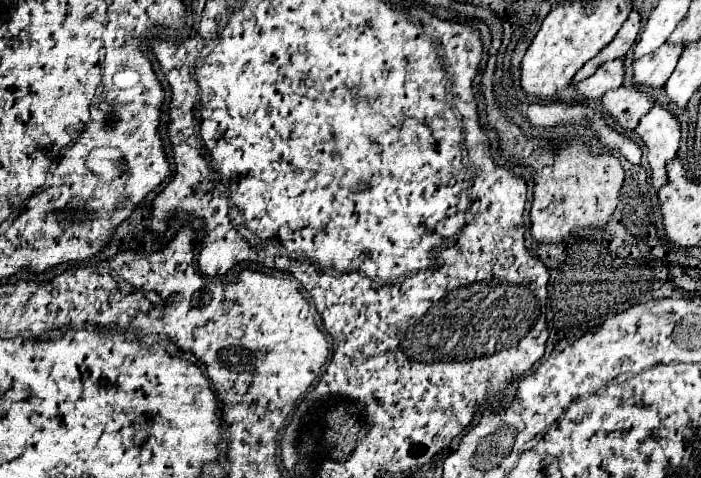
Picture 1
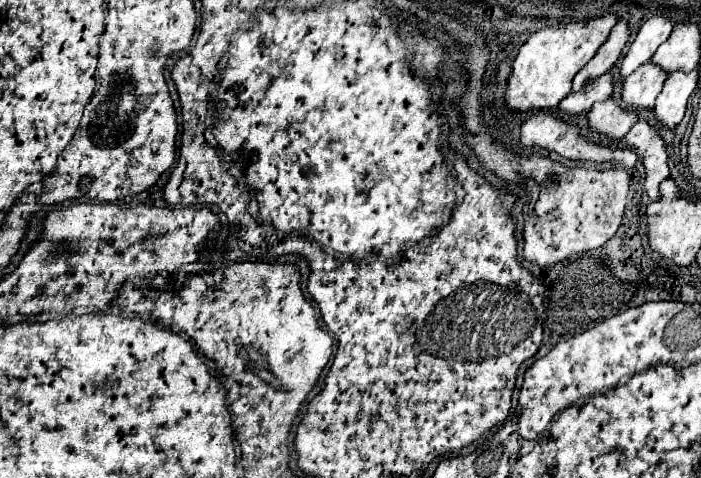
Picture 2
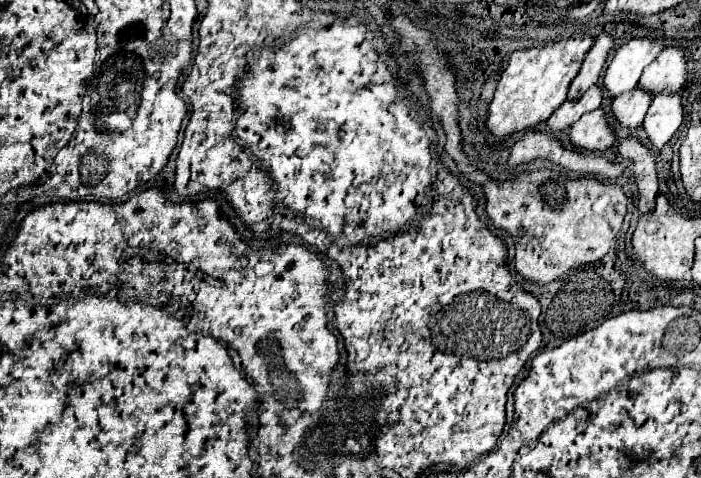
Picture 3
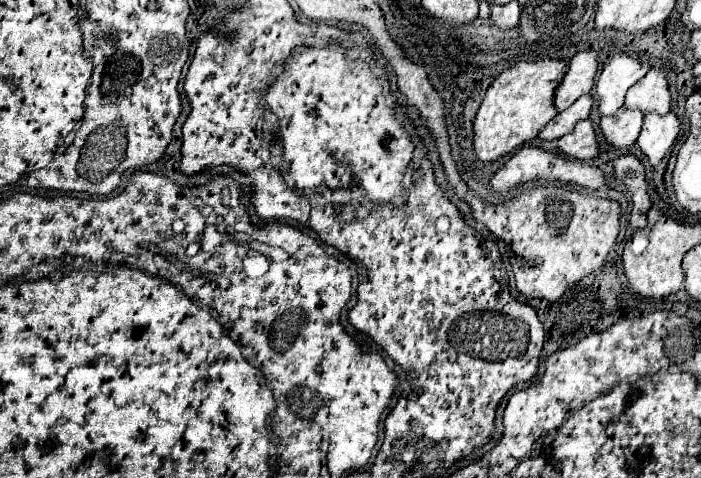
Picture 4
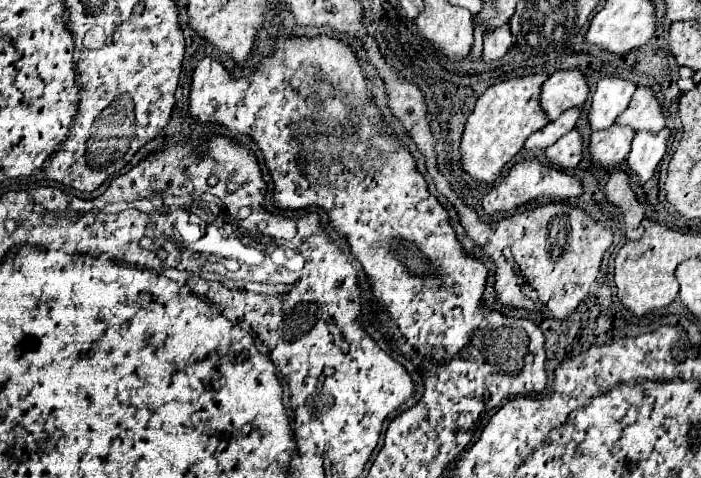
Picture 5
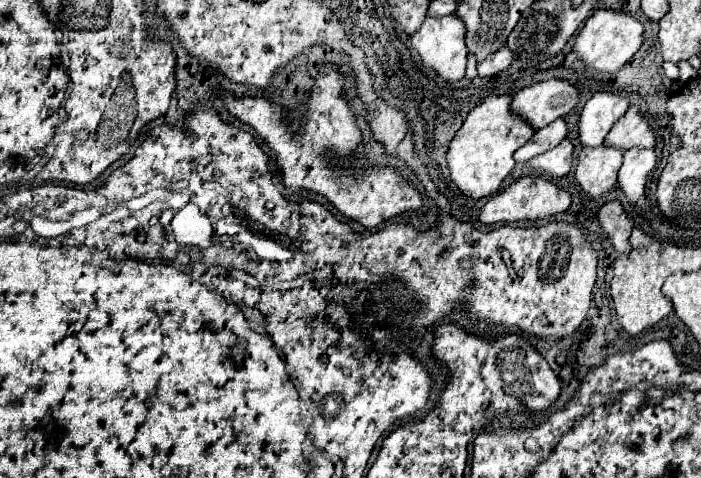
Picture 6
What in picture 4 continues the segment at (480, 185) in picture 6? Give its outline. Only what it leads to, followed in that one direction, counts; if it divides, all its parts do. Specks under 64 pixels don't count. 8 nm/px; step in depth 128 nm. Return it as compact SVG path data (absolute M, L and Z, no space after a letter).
M564 60L518 62L490 84L474 120L474 152L480 162L496 162L534 140L536 134L558 114L554 108L554 90L566 74L566 68L568 62Z

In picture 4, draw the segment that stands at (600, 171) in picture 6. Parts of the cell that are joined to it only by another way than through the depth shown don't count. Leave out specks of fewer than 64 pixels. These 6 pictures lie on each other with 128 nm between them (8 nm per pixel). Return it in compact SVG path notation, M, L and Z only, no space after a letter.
M620 108L616 112L616 116L602 118L600 130L602 130L606 144L616 148L616 150L634 146L638 134L640 134L642 118L644 116L638 110L626 110L626 108Z

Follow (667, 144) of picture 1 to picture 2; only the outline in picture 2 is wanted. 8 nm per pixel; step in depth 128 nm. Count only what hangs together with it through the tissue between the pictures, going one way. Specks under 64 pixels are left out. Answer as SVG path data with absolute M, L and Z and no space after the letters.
M636 122L632 130L622 138L622 142L626 148L640 152L642 164L646 168L644 188L652 202L658 200L660 198L658 186L668 178L668 166L666 166L668 154L660 134L648 122Z

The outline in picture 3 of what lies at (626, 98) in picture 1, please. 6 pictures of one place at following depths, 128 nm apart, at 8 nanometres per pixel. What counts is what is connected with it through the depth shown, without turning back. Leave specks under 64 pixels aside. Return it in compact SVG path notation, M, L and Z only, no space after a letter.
M600 108L584 114L578 122L574 122L568 136L572 146L580 152L604 152L614 144L612 128L608 126Z

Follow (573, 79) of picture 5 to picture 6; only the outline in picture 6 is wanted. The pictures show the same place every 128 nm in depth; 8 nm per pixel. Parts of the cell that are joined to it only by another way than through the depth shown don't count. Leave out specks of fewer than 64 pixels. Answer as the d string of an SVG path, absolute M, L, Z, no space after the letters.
M546 80L512 96L512 112L532 130L548 126L552 120L566 116L578 104L578 90L568 80Z

